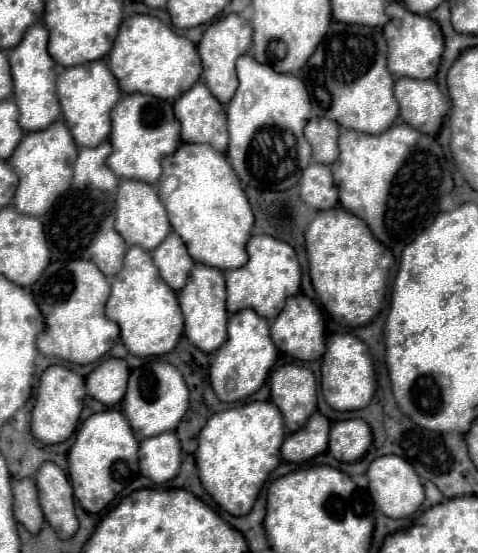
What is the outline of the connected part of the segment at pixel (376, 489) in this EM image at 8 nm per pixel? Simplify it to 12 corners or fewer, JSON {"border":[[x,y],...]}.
{"border":[[401,456],[373,460],[371,498],[389,518],[423,504],[421,478]]}

